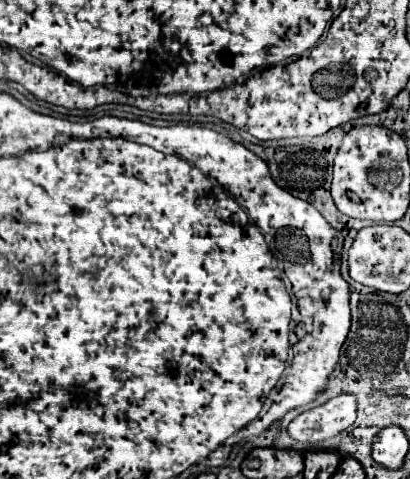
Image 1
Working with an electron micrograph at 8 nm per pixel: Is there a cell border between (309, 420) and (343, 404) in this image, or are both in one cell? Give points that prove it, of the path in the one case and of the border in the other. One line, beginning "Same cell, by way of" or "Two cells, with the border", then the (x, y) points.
Same cell, by way of (312, 417)

